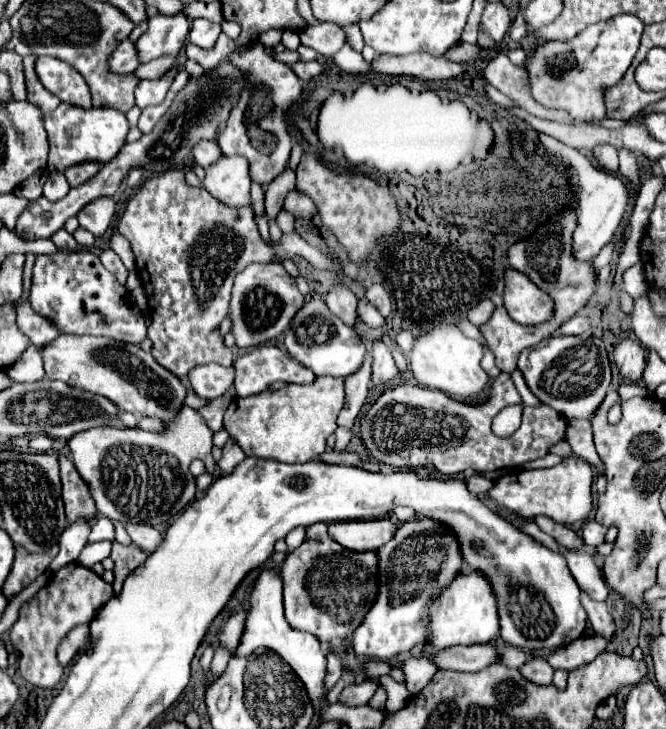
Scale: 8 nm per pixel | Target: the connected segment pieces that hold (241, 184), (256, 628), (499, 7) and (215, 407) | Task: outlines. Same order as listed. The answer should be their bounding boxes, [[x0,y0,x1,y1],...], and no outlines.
[[203,156,251,206],[233,566,327,702],[481,2,511,42],[199,388,235,434]]

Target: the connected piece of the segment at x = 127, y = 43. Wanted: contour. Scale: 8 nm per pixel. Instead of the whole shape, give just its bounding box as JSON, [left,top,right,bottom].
[109,40,139,74]

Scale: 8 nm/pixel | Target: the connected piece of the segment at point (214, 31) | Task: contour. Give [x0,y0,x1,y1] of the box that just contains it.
[189,18,221,48]

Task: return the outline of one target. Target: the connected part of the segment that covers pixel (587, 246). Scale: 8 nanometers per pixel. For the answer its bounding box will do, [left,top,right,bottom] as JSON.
[538,133,631,260]

